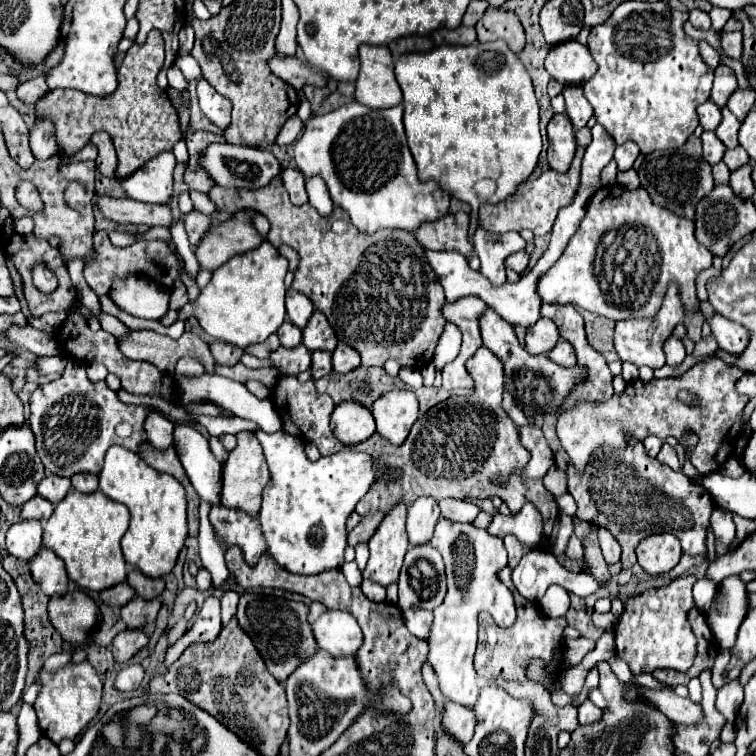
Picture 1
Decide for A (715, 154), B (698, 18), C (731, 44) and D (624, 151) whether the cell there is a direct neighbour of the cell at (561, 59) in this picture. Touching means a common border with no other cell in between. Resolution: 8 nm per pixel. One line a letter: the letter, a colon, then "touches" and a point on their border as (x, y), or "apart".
A: apart
B: apart
C: apart
D: apart

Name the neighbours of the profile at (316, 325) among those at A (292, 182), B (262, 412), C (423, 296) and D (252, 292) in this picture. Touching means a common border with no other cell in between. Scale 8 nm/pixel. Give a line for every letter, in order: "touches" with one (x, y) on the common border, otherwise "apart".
A: apart
B: apart
C: touches (329, 323)
D: apart

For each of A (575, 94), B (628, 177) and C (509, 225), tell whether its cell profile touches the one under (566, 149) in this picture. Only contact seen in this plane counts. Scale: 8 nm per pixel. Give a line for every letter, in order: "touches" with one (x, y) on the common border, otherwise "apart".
A: touches (570, 121)
B: apart
C: touches (569, 165)

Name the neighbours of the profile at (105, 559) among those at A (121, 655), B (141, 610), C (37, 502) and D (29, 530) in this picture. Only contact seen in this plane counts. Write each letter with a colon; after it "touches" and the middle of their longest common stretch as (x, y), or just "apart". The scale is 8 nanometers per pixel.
A: apart
B: apart
C: touches (49, 515)
D: touches (41, 535)

